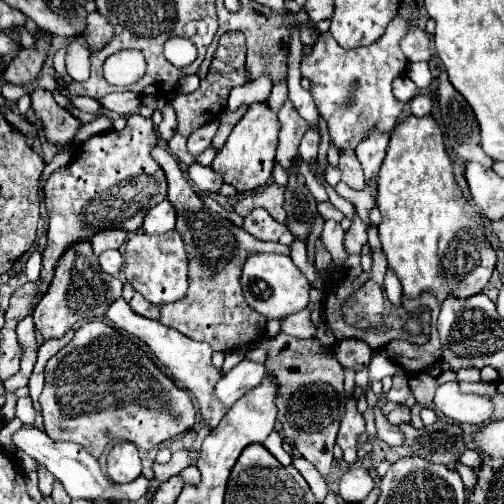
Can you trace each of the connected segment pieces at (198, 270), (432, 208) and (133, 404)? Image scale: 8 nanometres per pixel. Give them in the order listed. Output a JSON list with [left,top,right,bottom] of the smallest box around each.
[[152,148,290,352],[376,114,496,302],[40,320,196,458]]

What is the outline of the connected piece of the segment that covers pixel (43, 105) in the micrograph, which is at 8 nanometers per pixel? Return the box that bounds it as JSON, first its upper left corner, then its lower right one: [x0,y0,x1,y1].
[32,88,84,146]

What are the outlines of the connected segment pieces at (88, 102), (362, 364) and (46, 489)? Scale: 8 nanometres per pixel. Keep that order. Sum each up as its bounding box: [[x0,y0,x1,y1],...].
[[70,96,104,114],[334,338,374,372],[34,462,54,496]]

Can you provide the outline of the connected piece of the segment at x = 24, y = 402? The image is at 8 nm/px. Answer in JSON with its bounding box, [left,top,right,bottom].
[16,397,35,424]

